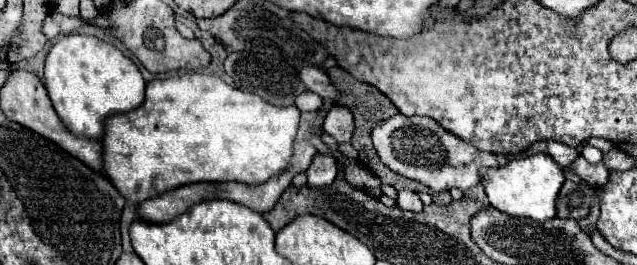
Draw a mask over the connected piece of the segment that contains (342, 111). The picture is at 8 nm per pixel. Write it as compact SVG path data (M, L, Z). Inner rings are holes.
M332 106L332 110L326 114L326 120L322 124L322 130L330 134L338 144L340 142L350 142L354 122L352 122L352 112L346 106Z

